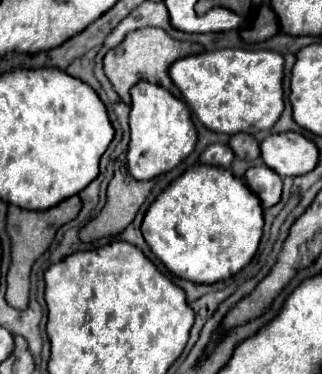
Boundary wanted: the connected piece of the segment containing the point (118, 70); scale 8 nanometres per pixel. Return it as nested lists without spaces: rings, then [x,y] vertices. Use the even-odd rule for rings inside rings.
[[[140,28],[136,32],[130,32],[116,48],[112,48],[106,58],[104,58],[104,72],[106,76],[110,78],[114,90],[118,92],[118,96],[122,98],[122,102],[130,104],[130,88],[140,82],[140,80],[146,80],[146,82],[154,82],[154,84],[160,84],[164,88],[168,88],[174,96],[180,96],[180,90],[174,86],[174,82],[170,80],[170,74],[168,74],[168,68],[180,60],[180,58],[186,58],[190,54],[198,54],[198,52],[204,52],[204,48],[200,44],[194,44],[194,42],[180,42],[180,40],[174,40],[170,38],[162,28]],[[144,70],[156,70],[156,78],[144,78]]]

